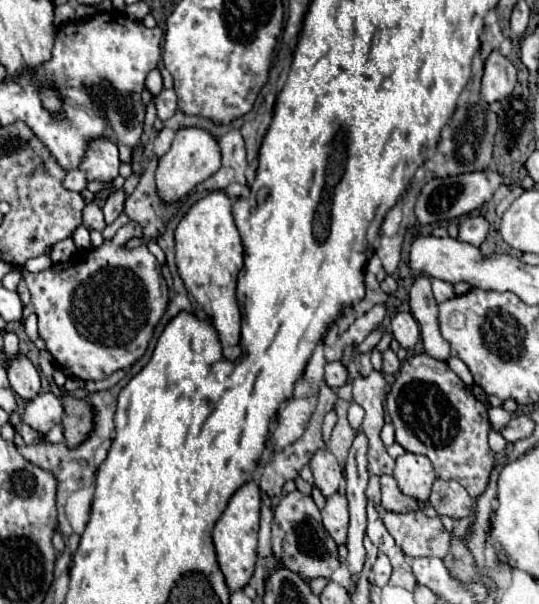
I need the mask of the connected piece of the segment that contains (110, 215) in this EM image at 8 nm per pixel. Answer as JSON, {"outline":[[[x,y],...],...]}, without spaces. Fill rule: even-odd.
{"outline":[[[124,189],[114,191],[114,193],[104,201],[102,211],[104,211],[104,219],[106,219],[106,223],[112,223],[112,221],[124,211],[124,201],[126,201],[126,193],[124,193]]]}

